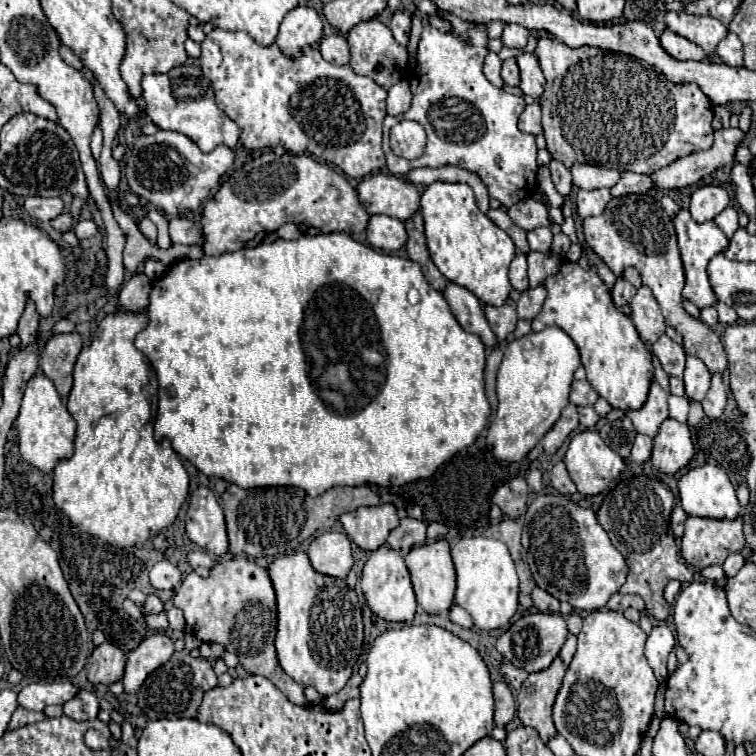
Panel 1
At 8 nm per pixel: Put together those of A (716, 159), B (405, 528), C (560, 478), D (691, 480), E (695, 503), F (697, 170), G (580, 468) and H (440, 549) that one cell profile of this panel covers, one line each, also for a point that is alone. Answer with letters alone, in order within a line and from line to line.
A F
B
C
D E
G
H

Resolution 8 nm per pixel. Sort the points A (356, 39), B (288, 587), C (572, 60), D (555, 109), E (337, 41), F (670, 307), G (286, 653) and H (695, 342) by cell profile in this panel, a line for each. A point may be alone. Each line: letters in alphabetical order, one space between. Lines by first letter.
A
B G
C D
E
F H

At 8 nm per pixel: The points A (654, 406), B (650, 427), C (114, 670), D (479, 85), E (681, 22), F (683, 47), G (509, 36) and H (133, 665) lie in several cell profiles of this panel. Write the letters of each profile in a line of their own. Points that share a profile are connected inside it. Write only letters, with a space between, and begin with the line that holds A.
A B
C
D
E
F
G
H

